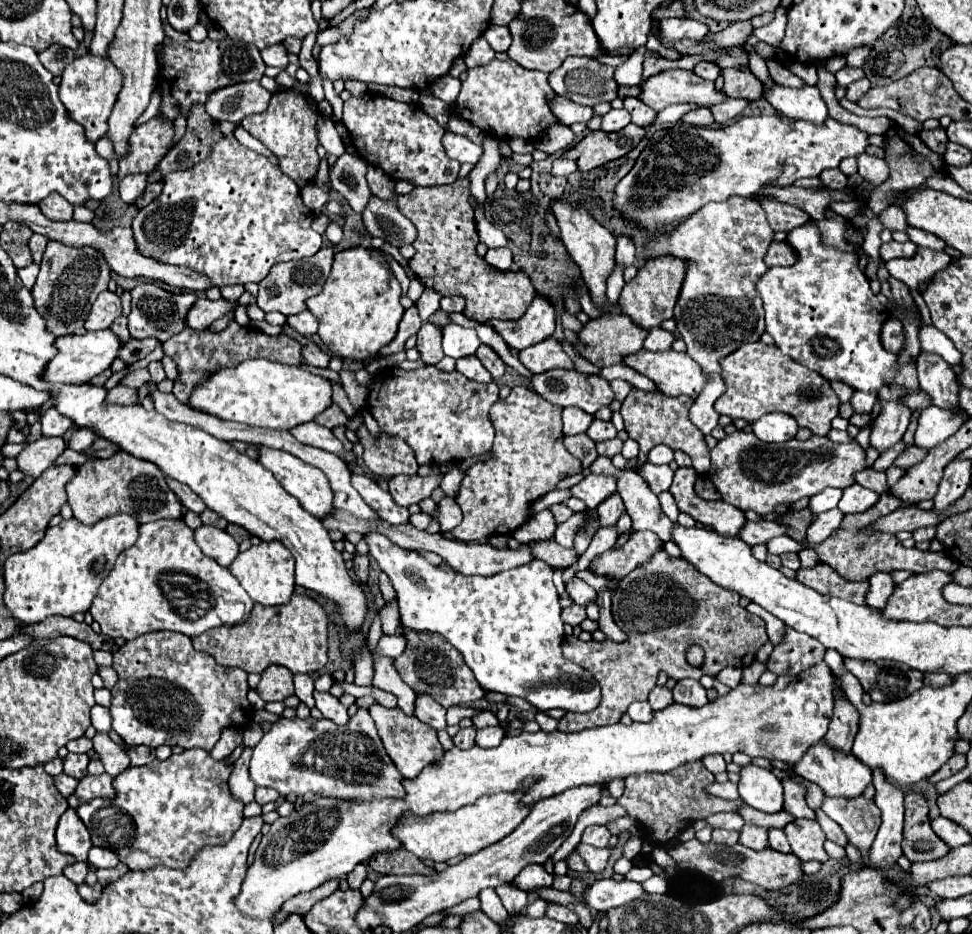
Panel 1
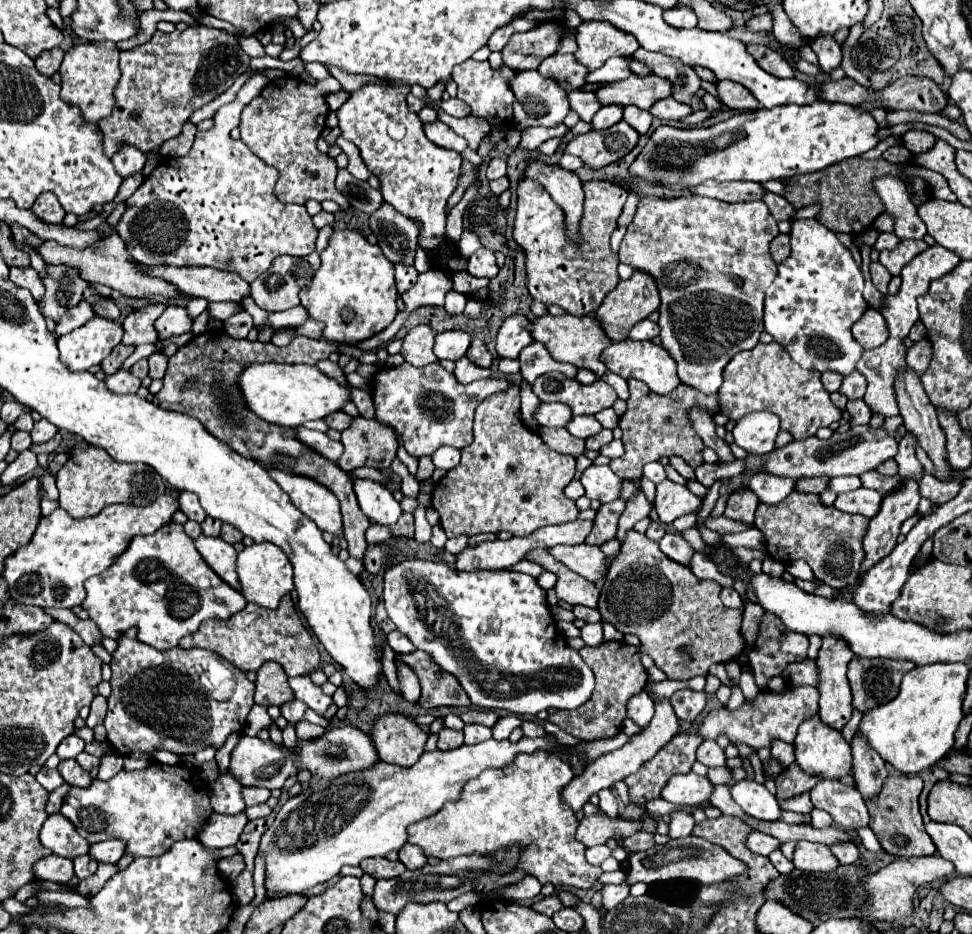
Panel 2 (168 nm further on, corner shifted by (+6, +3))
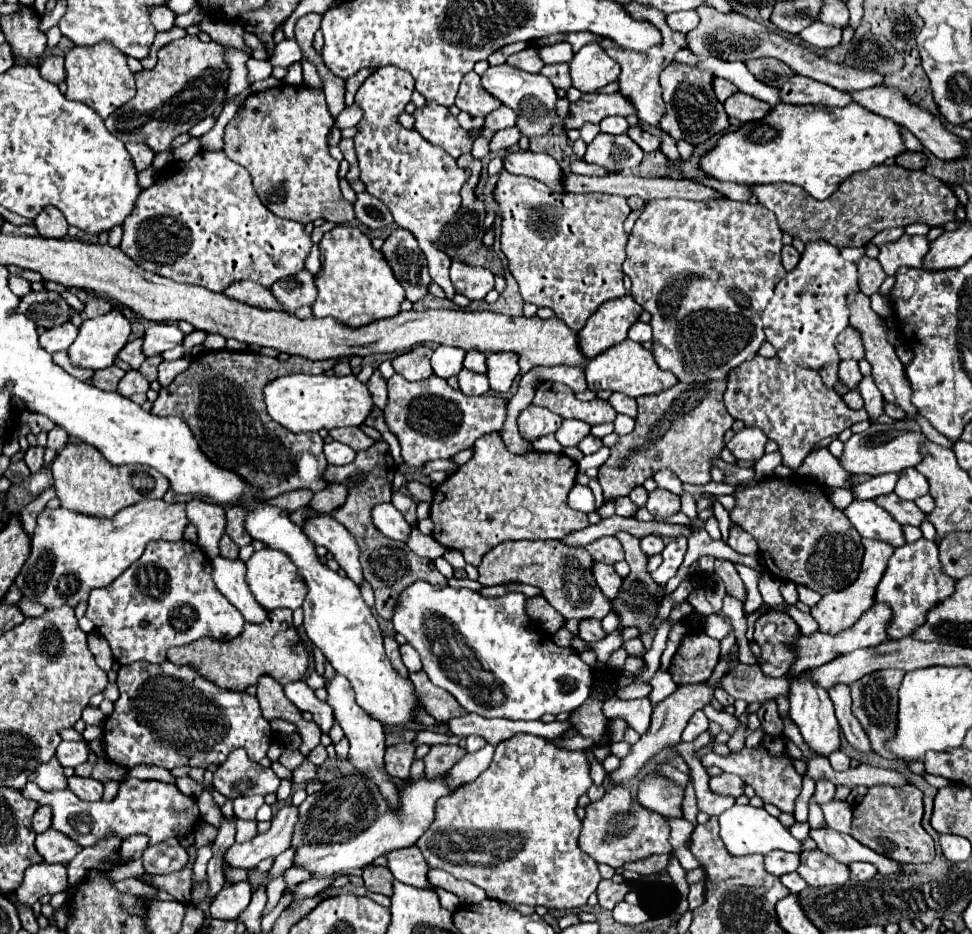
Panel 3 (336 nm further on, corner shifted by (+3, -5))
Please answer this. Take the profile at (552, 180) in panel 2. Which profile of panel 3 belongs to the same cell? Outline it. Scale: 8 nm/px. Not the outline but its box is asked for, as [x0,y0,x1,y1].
[504,150,564,192]

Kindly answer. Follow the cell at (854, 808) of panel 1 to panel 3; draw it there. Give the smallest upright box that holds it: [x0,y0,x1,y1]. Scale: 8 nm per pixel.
[814,780,836,804]

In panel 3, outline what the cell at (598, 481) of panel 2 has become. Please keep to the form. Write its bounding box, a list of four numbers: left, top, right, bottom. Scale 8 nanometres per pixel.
[616,496,636,518]

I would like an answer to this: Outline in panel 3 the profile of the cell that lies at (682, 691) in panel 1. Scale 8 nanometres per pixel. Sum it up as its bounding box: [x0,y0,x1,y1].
[682,710,708,742]

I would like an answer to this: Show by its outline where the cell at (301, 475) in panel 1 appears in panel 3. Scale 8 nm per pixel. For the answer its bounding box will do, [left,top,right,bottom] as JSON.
[304,514,364,586]

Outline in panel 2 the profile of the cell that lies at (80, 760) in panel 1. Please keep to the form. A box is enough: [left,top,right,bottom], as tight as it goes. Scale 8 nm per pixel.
[59,760,91,788]

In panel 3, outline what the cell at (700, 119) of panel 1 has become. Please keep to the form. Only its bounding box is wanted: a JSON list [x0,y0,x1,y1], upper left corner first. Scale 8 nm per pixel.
[564,4,688,126]

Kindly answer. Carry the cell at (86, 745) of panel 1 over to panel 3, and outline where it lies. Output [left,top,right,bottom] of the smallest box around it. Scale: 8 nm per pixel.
[56,740,90,768]

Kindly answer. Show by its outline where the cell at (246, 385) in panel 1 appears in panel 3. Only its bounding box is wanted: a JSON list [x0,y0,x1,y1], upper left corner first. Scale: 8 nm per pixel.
[264,374,374,432]

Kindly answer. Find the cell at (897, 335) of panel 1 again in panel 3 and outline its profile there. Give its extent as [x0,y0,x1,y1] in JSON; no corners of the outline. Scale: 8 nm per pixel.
[836,326,864,360]

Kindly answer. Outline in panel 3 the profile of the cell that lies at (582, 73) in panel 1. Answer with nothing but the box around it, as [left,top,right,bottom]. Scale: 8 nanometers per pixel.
[540,64,572,90]

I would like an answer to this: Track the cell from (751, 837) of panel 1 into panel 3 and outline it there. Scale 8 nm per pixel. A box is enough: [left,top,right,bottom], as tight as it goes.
[764,850,800,876]

